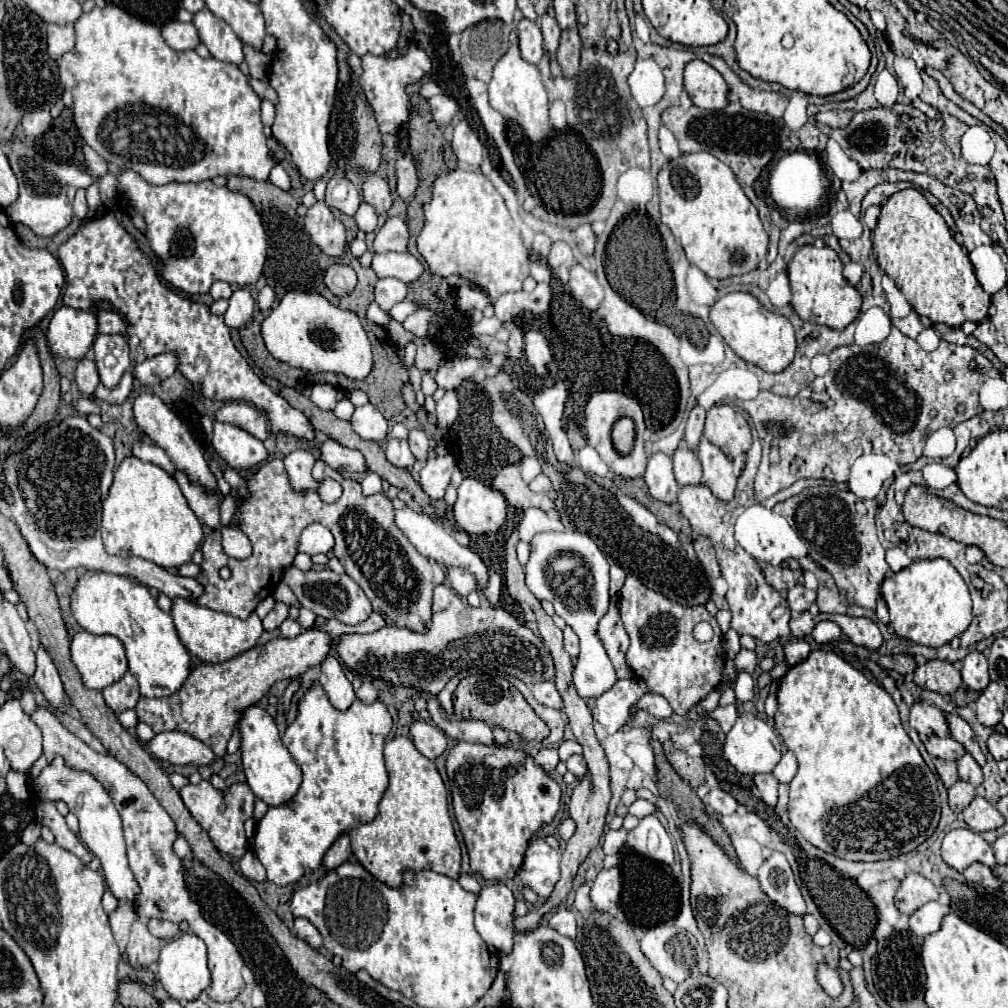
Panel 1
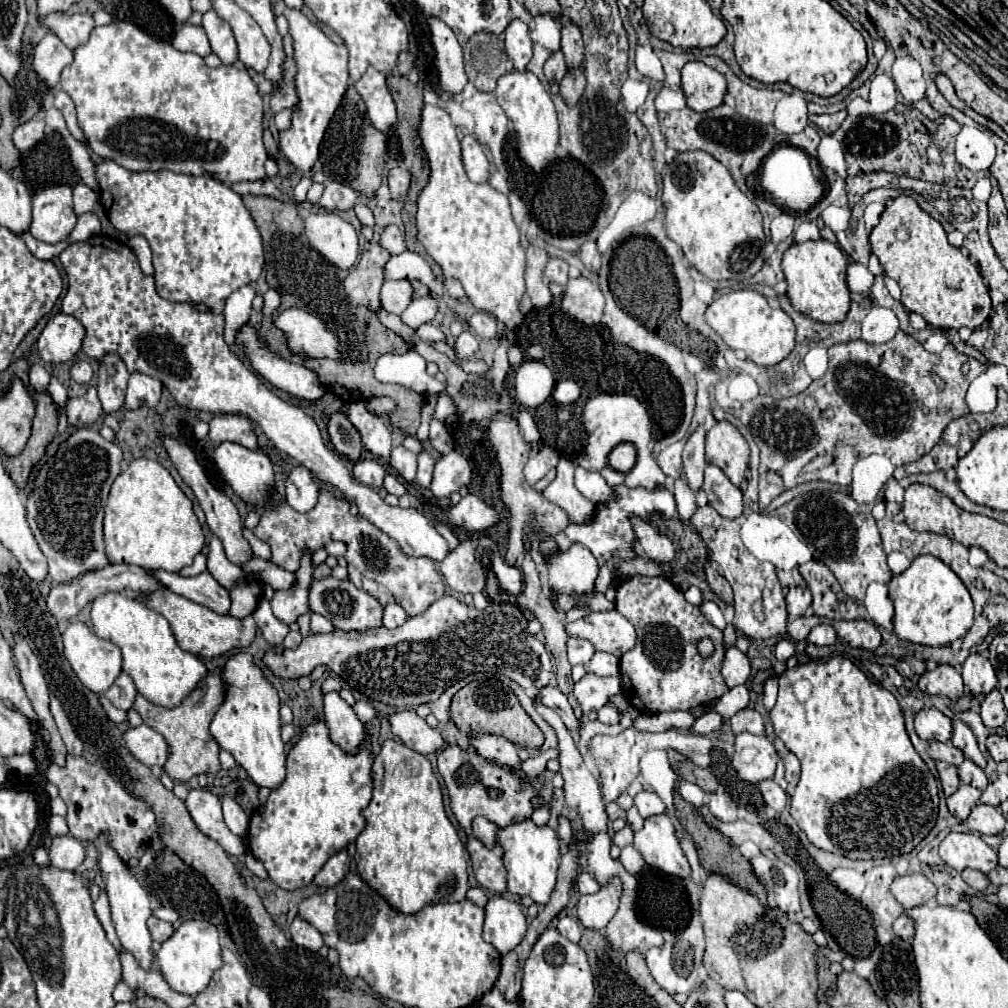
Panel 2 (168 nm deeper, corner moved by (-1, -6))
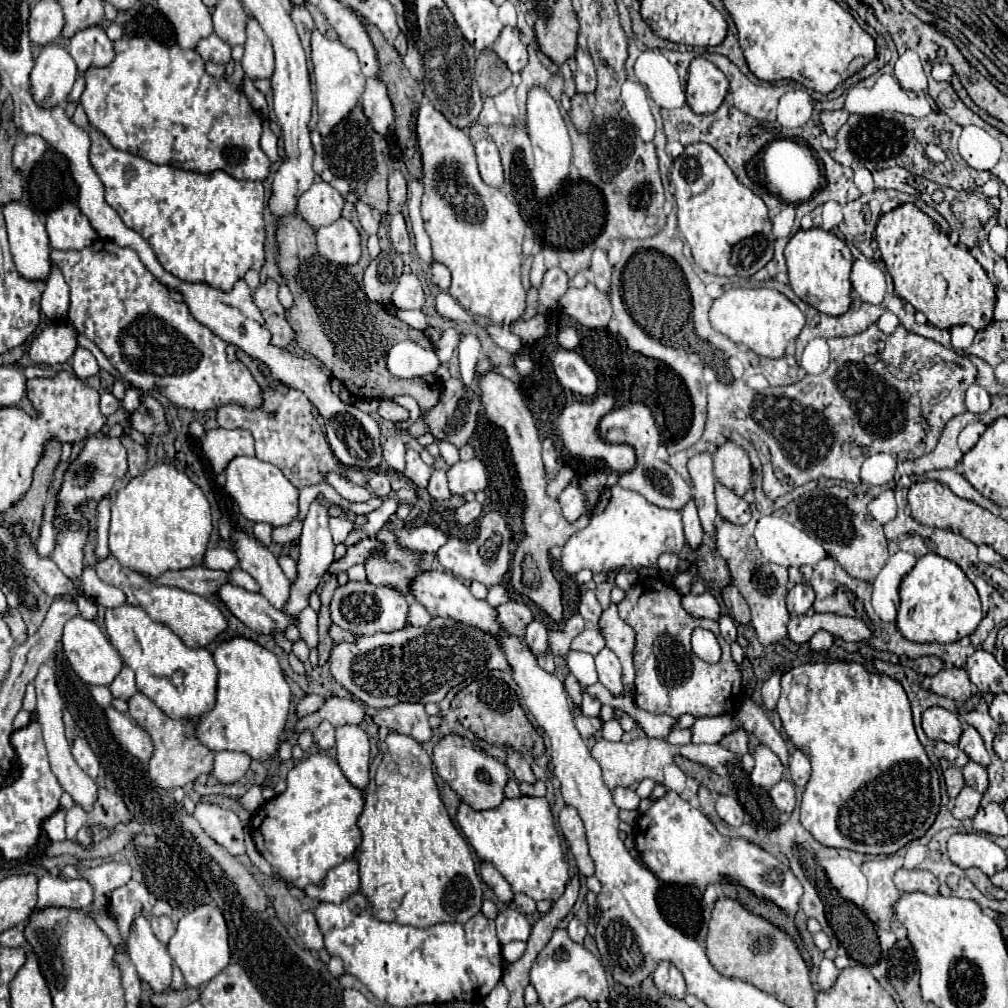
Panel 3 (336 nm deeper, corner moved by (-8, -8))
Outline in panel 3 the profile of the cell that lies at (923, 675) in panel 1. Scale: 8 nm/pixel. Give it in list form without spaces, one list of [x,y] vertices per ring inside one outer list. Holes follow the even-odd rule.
[[[944,668],[934,676],[924,676],[920,686],[956,702],[966,702],[972,696],[972,682],[964,668]]]

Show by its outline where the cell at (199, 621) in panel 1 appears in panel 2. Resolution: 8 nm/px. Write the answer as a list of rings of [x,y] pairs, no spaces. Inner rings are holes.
[[[167,588],[155,590],[153,596],[147,602],[149,608],[153,608],[155,612],[163,614],[167,618],[167,622],[171,624],[171,630],[177,638],[177,644],[185,650],[191,652],[199,658],[217,658],[227,654],[233,648],[247,648],[253,640],[255,640],[255,632],[257,632],[257,622],[253,620],[253,616],[247,618],[231,618],[225,614],[217,614],[213,610],[209,610],[207,606],[195,604],[183,596],[173,594]]]

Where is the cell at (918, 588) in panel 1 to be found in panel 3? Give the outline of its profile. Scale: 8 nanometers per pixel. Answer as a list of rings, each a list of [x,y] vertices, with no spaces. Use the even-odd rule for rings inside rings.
[[[938,554],[918,558],[916,566],[904,576],[900,584],[900,606],[896,626],[898,632],[912,642],[950,644],[970,636],[982,620],[980,598],[974,584],[958,564]]]

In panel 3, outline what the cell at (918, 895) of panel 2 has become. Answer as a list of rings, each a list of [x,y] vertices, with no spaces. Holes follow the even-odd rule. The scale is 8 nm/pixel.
[[[900,868],[894,874],[894,884],[902,892],[924,892],[924,894],[936,894],[938,892],[938,878],[928,870],[906,870]]]

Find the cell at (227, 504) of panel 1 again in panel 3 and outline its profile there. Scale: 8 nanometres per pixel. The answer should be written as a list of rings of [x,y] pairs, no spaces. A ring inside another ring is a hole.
[[[234,568],[230,574],[232,574],[232,582],[234,582],[236,586],[240,586],[240,588],[244,588],[244,590],[248,590],[248,592],[258,592],[258,590],[260,590],[258,582],[256,582],[248,572],[244,572],[244,570],[240,570],[240,568]]]

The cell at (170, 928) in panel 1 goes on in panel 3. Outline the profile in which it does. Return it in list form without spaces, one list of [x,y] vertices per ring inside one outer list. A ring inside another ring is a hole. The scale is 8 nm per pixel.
[[[152,916],[150,918],[150,924],[152,924],[152,932],[154,936],[162,942],[162,944],[168,944],[168,940],[174,936],[176,932],[176,924],[168,918],[168,916]]]

